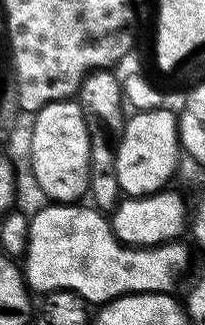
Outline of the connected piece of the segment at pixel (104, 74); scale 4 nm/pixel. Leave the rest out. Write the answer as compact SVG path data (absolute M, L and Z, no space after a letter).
M97 69L84 76L77 94L81 111L85 115L85 123L89 131L89 151L91 152L91 188L90 200L99 212L106 215L114 214L118 207L121 194L117 183L117 167L115 166L115 151L119 140L123 137L125 124L125 98L121 77L111 69Z

